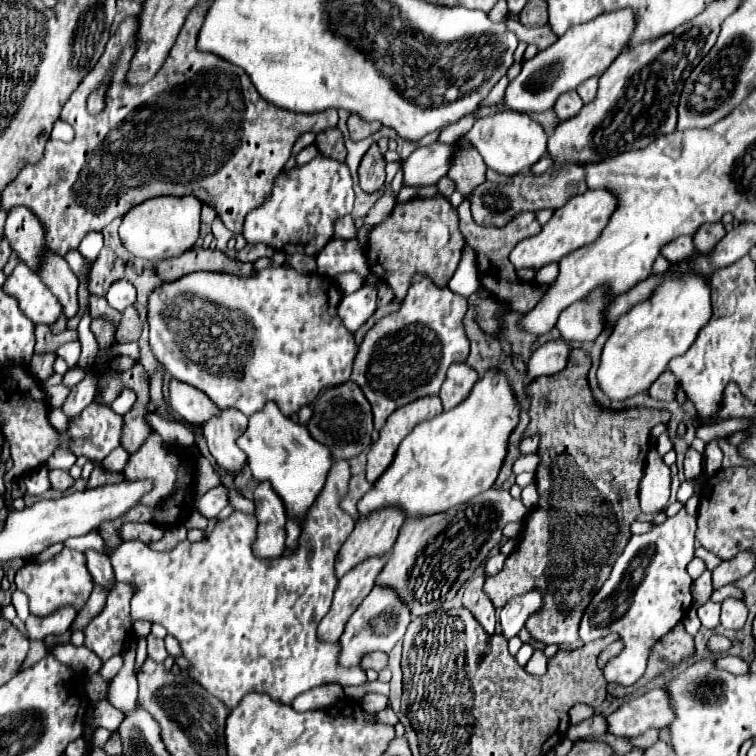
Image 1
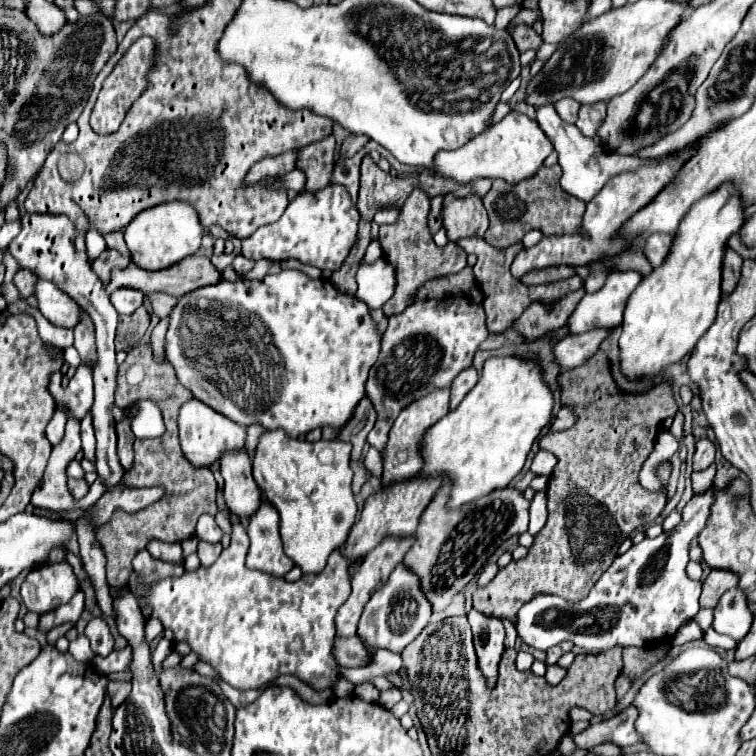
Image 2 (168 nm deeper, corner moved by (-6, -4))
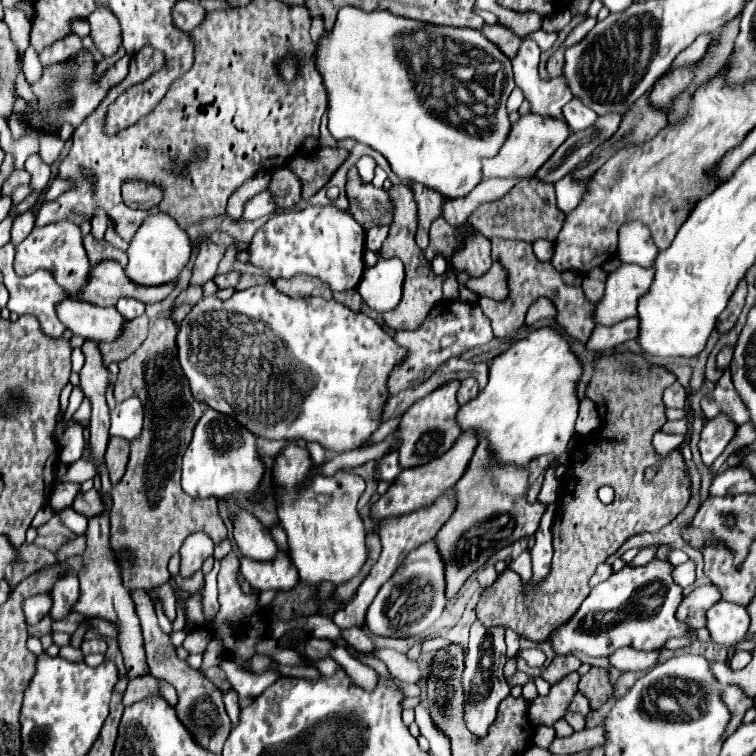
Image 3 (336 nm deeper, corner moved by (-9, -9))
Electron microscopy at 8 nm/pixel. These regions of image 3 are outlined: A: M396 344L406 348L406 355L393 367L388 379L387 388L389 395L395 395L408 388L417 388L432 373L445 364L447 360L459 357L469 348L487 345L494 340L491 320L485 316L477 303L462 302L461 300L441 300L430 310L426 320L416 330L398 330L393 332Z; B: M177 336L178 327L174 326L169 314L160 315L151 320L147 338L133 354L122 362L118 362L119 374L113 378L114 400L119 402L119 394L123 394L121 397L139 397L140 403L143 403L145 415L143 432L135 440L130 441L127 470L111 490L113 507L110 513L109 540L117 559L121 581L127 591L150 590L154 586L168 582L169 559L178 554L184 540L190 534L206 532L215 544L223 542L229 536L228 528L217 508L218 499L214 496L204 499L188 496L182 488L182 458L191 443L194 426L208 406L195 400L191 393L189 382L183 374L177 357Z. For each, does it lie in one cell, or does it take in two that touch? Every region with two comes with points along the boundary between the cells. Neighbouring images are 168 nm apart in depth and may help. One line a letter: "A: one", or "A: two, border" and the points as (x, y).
A: one
B: one

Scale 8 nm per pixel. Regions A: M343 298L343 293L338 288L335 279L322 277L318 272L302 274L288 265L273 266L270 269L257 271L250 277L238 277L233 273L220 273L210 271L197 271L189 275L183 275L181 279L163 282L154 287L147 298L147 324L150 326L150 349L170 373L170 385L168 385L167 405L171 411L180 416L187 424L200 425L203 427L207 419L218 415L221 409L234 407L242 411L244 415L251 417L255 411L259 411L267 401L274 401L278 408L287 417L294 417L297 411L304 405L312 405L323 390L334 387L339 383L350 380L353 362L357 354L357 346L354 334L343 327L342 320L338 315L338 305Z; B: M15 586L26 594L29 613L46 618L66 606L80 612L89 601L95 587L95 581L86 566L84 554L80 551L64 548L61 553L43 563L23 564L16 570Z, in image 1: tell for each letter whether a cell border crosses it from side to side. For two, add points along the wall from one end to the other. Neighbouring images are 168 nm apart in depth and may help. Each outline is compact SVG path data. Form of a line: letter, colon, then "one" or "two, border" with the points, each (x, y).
A: two, border (171, 378), (177, 378), (199, 388), (220, 409)
B: one

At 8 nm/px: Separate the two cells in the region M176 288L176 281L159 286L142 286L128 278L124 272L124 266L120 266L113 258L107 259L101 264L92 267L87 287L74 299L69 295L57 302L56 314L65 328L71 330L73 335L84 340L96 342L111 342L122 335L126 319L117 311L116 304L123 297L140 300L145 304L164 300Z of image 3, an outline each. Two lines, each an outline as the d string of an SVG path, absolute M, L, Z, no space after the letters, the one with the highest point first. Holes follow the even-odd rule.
M110 258L92 267L87 287L77 298L103 307L116 307L123 297L149 304L164 300L174 288L176 281L159 286L139 285L128 278L124 266Z
M69 295L57 302L56 314L73 335L96 342L118 339L126 322L117 307L98 306Z

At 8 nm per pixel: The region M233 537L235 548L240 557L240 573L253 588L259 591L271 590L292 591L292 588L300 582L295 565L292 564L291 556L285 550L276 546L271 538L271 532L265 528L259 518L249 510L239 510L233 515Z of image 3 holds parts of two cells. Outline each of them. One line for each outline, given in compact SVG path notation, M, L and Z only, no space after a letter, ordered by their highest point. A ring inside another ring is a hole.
M239 510L233 515L233 537L237 553L253 560L274 560L278 547L259 518L249 510Z
M278 548L274 560L261 561L241 556L240 573L259 591L271 589L292 591L292 588L300 582L290 554L281 548Z

